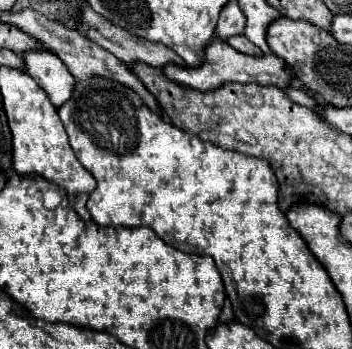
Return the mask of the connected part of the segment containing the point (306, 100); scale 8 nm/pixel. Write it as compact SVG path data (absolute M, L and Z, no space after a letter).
M289 87L288 89L285 90L285 93L293 102L308 107L313 111L315 111L316 109L318 109L318 107L320 107L318 102L312 96L305 93L304 91Z

